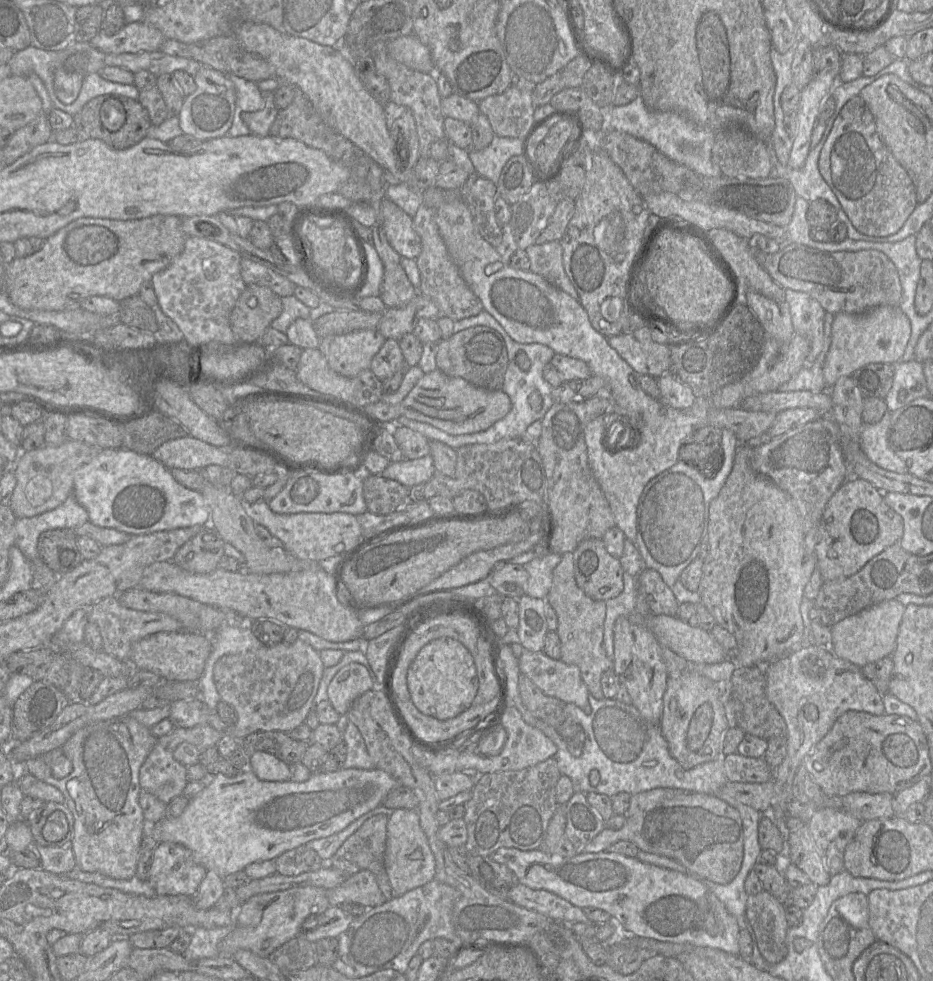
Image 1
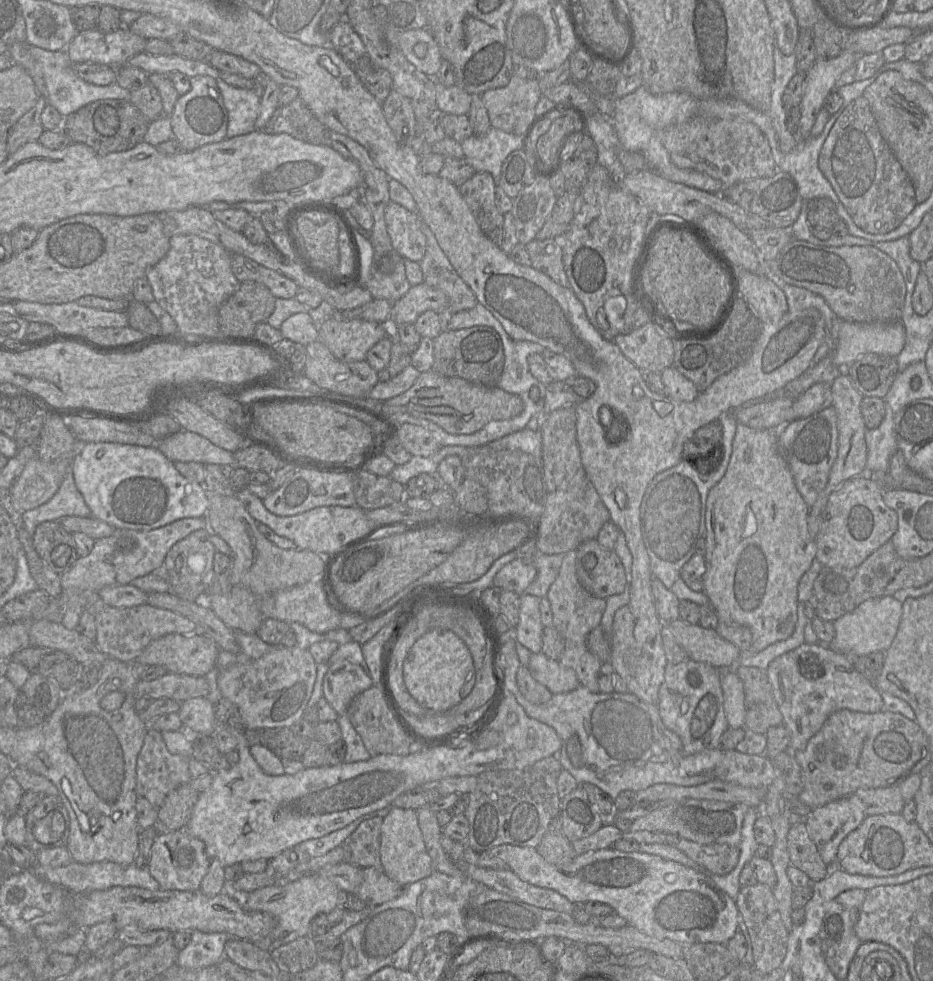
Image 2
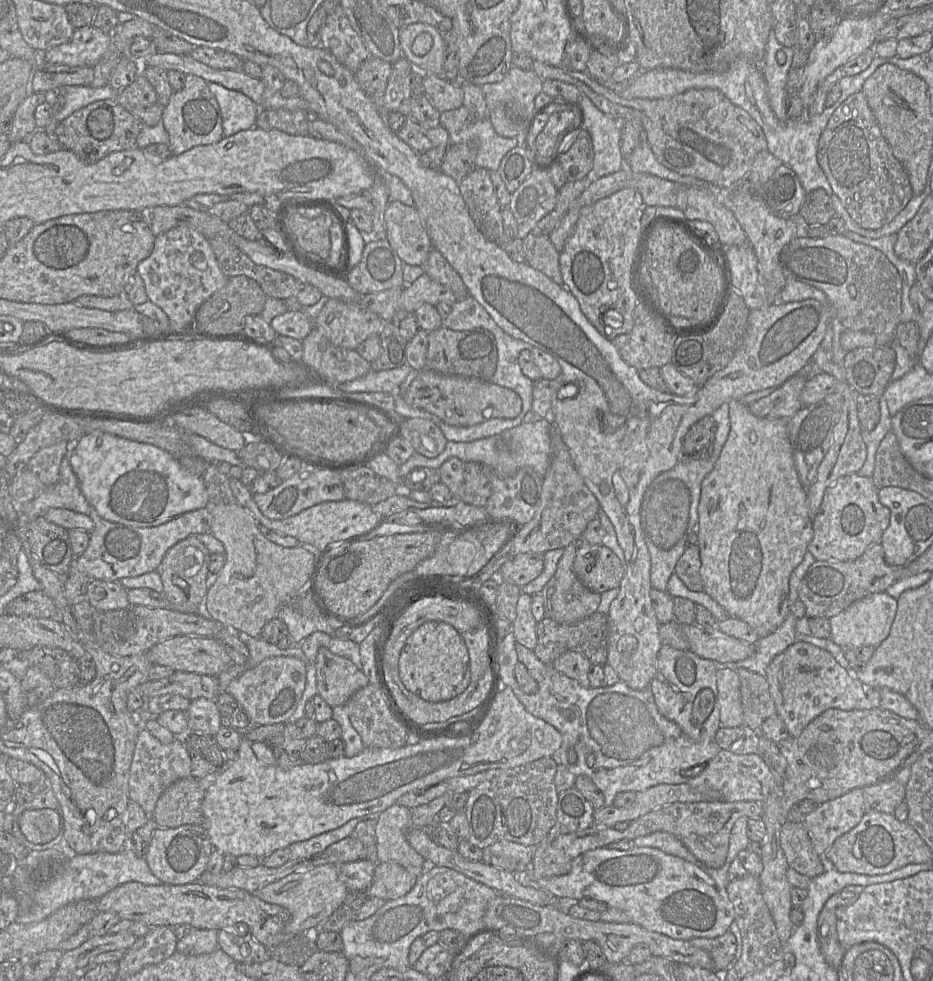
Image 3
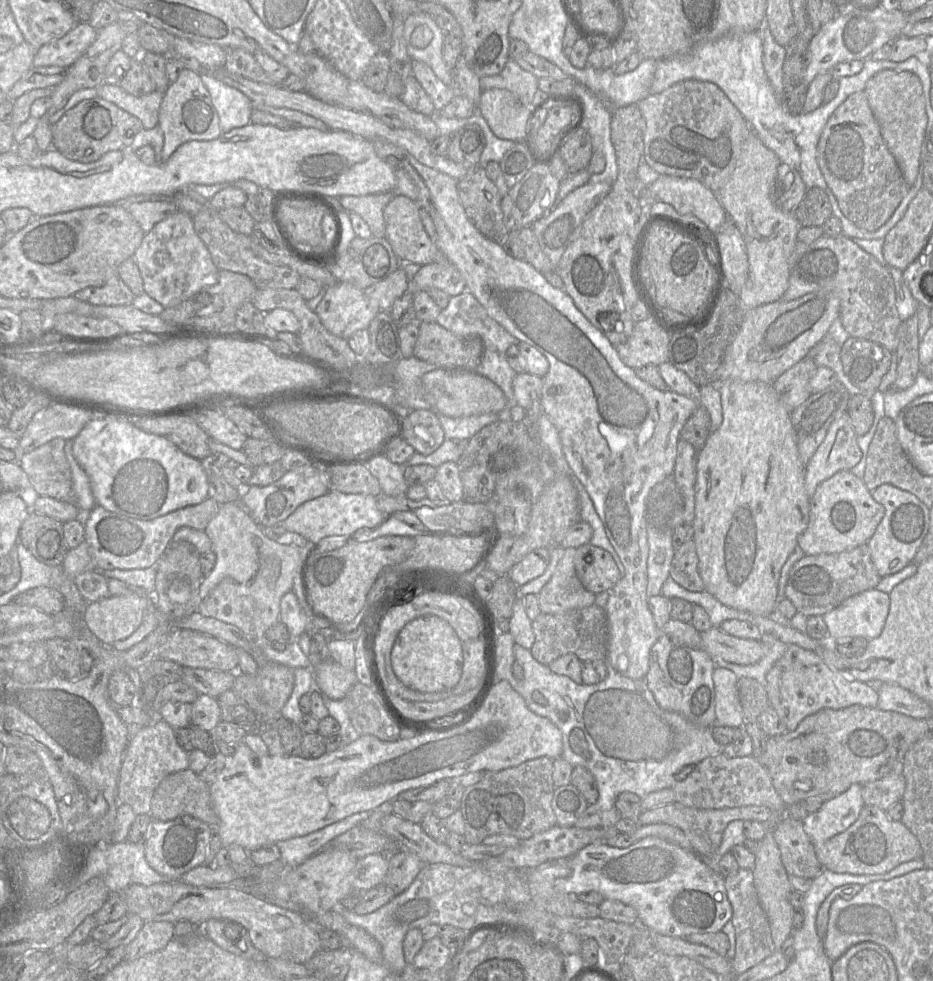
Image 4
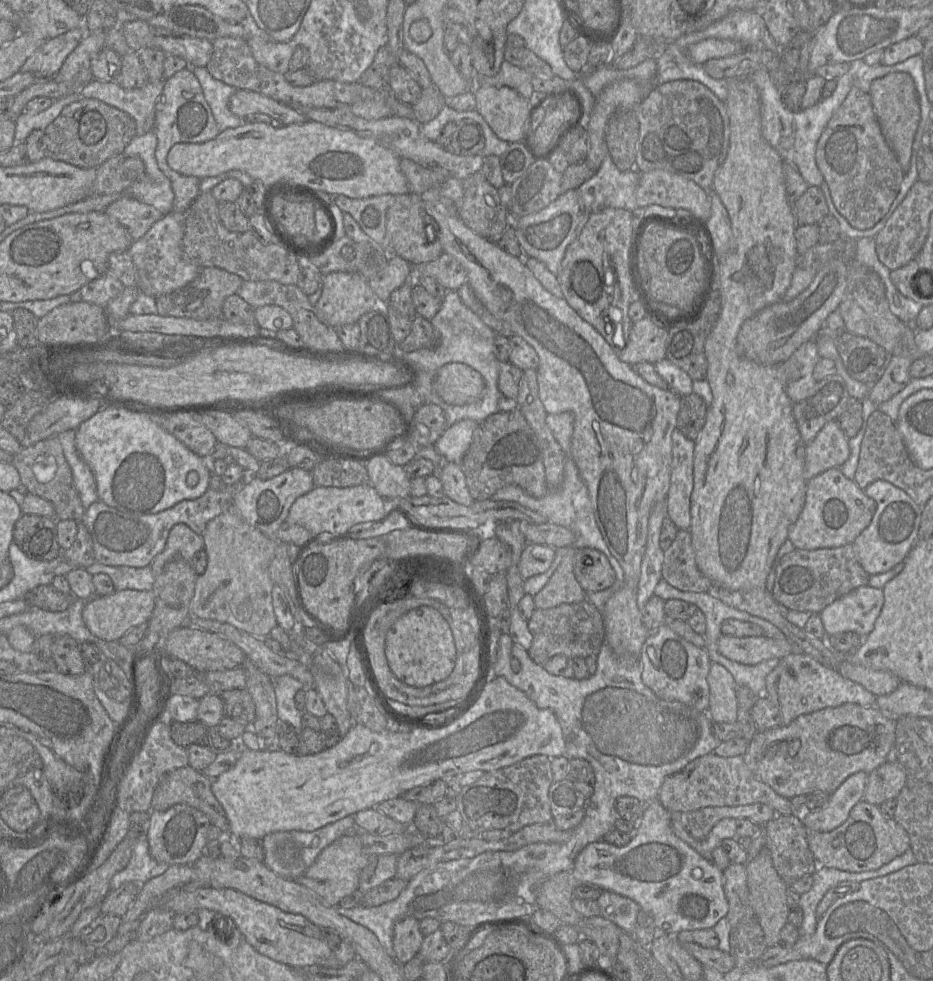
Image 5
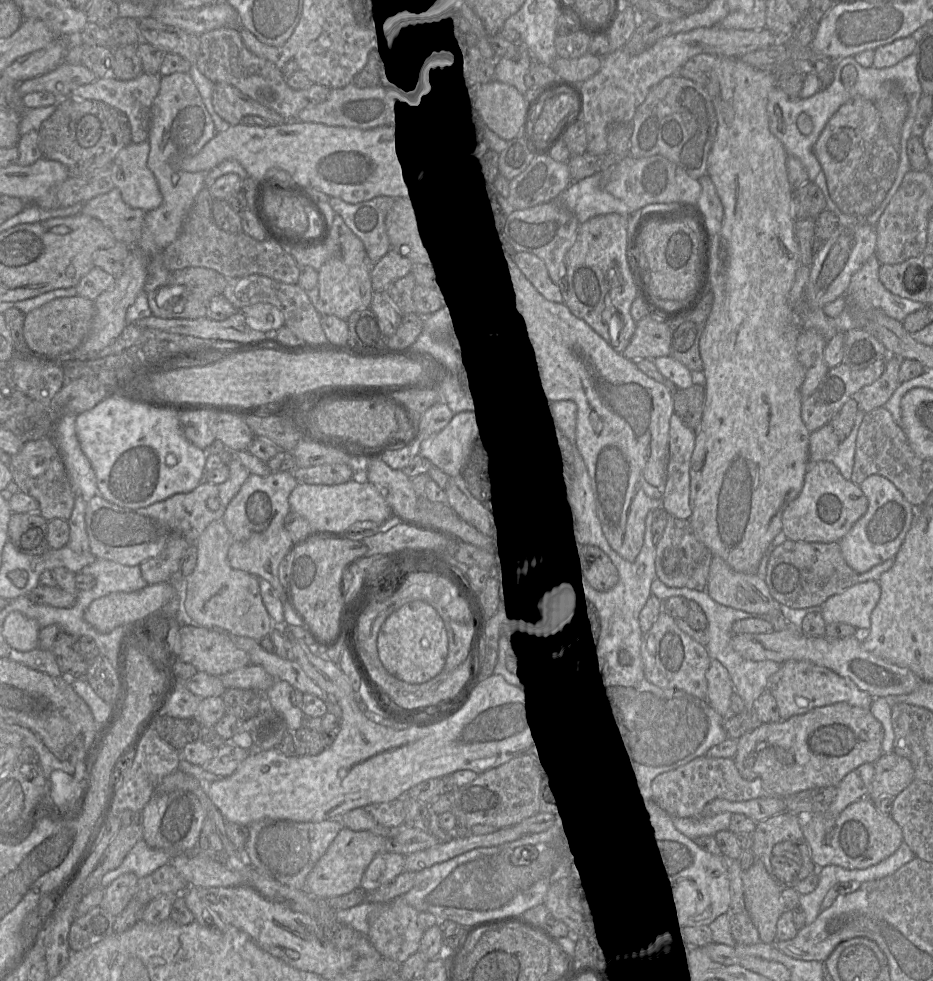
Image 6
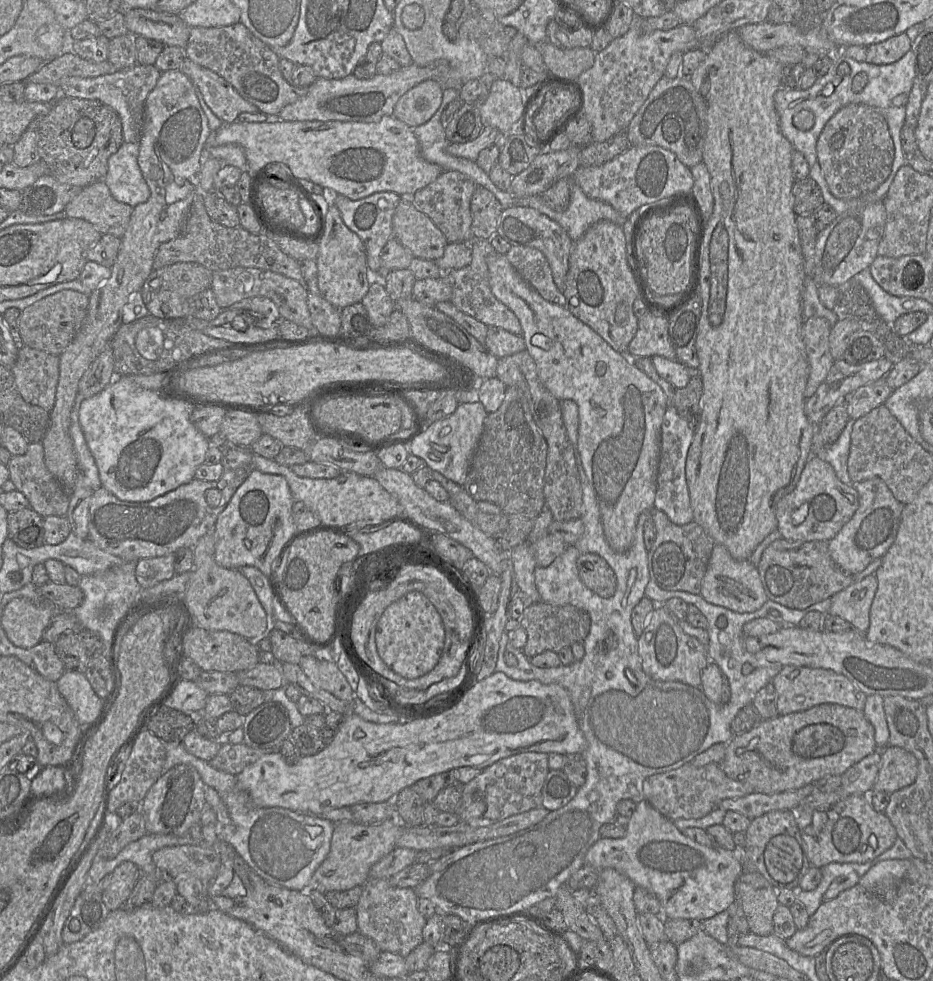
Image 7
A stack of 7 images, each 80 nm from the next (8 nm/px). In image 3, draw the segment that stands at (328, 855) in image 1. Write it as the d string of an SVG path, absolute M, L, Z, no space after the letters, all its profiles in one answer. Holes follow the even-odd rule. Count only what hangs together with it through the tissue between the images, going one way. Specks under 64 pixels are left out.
M379 812L359 816L334 830L319 834L305 841L292 843L288 846L291 852L291 859L309 859L314 855L322 853L330 845L349 837L358 823L369 819L378 821L379 817Z

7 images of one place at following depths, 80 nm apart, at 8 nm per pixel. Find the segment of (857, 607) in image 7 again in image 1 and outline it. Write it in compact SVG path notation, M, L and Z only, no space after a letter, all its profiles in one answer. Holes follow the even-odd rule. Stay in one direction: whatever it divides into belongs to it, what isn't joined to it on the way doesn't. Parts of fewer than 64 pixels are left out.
M892 599L846 617L831 627L832 644L828 646L828 649L837 657L860 668L886 656L891 656L896 647L896 639L904 611L905 606L897 599Z

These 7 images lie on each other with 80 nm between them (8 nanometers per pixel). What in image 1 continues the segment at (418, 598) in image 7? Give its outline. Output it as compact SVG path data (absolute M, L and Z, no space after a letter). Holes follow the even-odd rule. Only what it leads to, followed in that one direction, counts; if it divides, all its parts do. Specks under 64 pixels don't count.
M442 637L421 648L407 672L411 701L423 714L438 720L452 719L468 709L478 690L478 677L473 657L459 641Z

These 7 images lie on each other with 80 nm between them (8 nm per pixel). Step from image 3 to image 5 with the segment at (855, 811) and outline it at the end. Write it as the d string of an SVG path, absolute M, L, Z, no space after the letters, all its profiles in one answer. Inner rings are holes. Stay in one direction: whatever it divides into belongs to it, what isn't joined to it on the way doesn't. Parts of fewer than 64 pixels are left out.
M859 771L849 776L830 795L825 807L802 814L802 822L809 831L830 832L845 822L851 809L863 800L869 773Z

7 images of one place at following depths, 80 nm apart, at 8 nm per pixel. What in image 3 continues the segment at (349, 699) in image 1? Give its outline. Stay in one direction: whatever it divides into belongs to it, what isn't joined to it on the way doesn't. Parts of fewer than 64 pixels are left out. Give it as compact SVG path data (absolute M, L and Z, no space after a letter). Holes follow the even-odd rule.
M320 647L314 663L318 694L331 707L346 705L352 695L369 684L368 678L350 660L332 654L328 648Z

